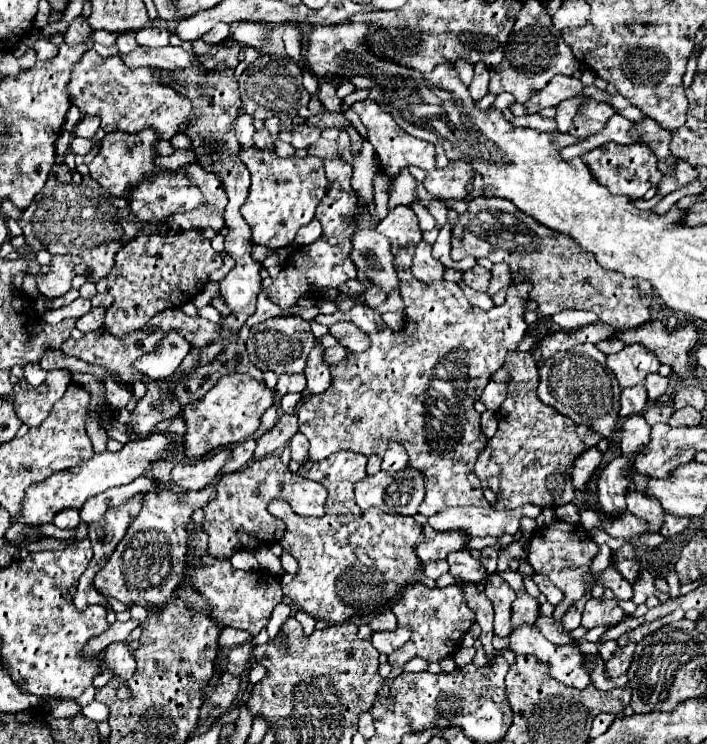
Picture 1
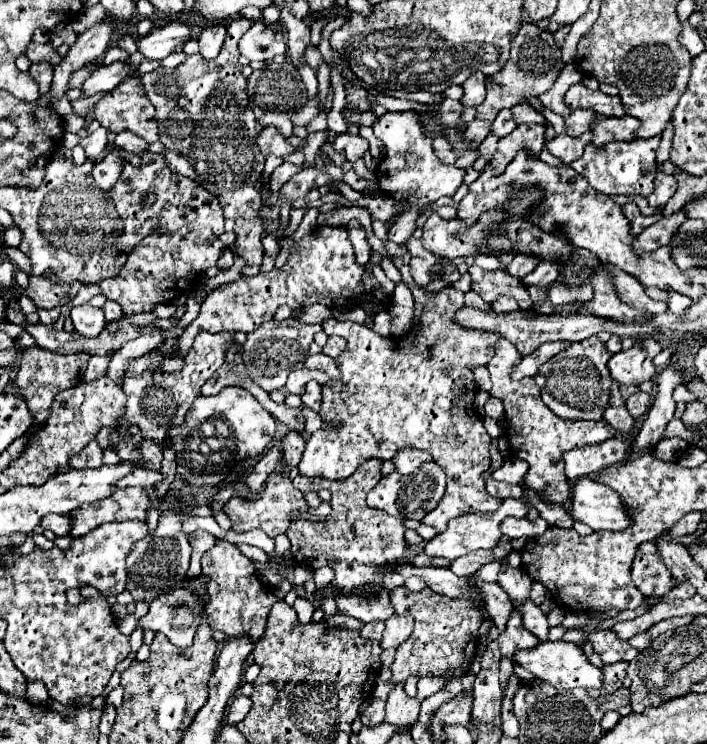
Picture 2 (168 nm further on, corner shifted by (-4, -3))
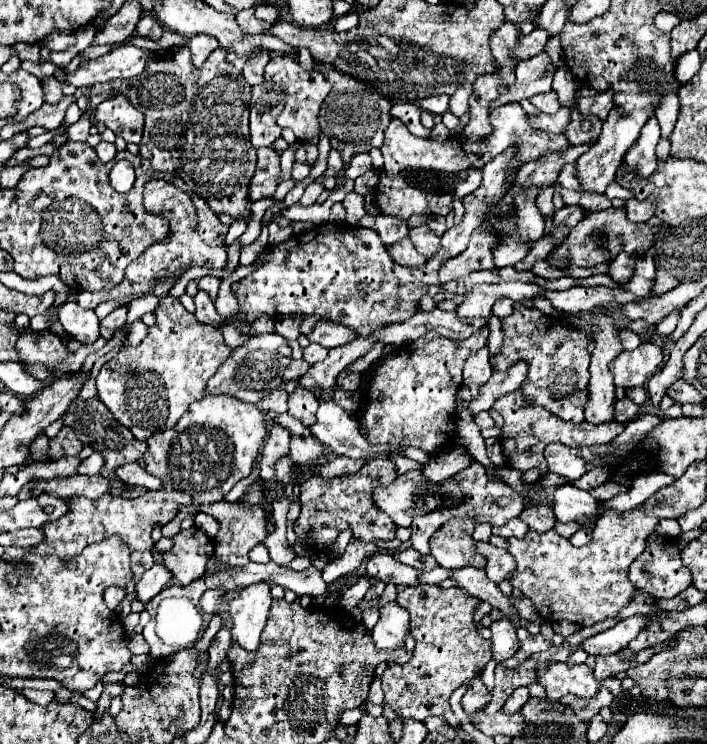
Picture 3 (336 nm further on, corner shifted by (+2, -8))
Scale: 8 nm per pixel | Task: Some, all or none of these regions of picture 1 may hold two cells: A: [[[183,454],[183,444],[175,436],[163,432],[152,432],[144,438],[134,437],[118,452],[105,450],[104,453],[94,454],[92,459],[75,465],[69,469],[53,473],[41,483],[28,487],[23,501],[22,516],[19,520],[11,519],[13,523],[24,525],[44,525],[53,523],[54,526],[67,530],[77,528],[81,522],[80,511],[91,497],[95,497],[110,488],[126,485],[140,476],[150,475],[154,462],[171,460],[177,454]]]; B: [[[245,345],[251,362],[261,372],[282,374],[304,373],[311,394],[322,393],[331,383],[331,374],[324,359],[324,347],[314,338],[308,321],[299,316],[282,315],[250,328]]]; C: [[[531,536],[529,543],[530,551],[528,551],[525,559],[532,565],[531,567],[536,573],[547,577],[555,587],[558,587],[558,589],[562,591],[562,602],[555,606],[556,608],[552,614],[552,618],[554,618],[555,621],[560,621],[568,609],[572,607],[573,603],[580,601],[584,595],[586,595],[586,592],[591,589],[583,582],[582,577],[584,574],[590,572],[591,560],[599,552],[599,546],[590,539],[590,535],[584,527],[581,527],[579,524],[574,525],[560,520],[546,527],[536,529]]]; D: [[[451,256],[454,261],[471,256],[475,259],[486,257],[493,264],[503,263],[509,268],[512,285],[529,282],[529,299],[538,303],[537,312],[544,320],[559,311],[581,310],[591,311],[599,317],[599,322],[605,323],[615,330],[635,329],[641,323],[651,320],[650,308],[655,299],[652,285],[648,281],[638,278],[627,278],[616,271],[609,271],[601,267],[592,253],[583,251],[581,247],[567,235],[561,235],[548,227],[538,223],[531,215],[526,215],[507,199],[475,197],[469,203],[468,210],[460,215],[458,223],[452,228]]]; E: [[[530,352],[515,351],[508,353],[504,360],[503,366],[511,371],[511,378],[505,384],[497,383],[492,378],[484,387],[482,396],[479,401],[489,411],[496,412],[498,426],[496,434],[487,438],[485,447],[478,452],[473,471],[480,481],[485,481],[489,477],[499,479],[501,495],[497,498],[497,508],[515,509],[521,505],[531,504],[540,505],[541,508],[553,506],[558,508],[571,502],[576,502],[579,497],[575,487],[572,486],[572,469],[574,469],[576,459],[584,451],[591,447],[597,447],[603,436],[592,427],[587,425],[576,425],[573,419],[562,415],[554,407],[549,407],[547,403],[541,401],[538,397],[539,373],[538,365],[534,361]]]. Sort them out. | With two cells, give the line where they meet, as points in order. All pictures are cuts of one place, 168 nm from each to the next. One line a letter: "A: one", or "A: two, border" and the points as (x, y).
A: two, border (78, 510), (62, 509), (53, 517), (52, 522)
B: two, border (317, 342), (307, 354), (303, 372)
C: one
D: one
E: two, border (506, 385), (505, 398), (494, 411)

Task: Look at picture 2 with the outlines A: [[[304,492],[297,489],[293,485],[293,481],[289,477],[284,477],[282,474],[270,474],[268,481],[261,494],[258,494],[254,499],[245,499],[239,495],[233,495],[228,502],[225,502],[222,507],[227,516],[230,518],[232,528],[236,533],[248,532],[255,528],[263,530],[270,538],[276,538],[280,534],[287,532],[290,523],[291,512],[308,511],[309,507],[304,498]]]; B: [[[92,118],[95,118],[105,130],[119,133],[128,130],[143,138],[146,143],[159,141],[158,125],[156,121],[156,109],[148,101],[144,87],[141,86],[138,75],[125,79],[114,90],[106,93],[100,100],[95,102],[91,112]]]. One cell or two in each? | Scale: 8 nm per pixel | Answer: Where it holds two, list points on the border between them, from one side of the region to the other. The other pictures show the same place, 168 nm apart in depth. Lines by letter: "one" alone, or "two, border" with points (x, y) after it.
A: one
B: one

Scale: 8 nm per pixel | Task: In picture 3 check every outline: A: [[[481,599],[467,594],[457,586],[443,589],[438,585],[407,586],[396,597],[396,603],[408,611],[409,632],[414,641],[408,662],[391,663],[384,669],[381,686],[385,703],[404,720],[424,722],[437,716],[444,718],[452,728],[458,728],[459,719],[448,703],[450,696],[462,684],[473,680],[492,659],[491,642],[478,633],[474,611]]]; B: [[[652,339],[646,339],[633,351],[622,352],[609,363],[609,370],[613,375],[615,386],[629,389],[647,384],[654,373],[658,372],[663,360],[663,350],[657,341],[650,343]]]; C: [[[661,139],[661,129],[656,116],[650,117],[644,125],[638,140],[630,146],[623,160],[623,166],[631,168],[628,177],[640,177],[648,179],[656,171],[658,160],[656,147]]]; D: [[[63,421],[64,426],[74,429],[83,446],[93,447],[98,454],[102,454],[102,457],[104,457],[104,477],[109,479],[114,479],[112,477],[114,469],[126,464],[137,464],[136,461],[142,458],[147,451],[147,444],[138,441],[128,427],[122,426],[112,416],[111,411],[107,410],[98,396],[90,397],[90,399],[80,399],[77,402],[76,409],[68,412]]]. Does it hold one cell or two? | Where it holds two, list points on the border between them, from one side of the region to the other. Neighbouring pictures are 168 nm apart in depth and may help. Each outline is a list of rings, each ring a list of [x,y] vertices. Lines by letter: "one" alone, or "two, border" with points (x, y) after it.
A: one
B: one
C: one
D: one

